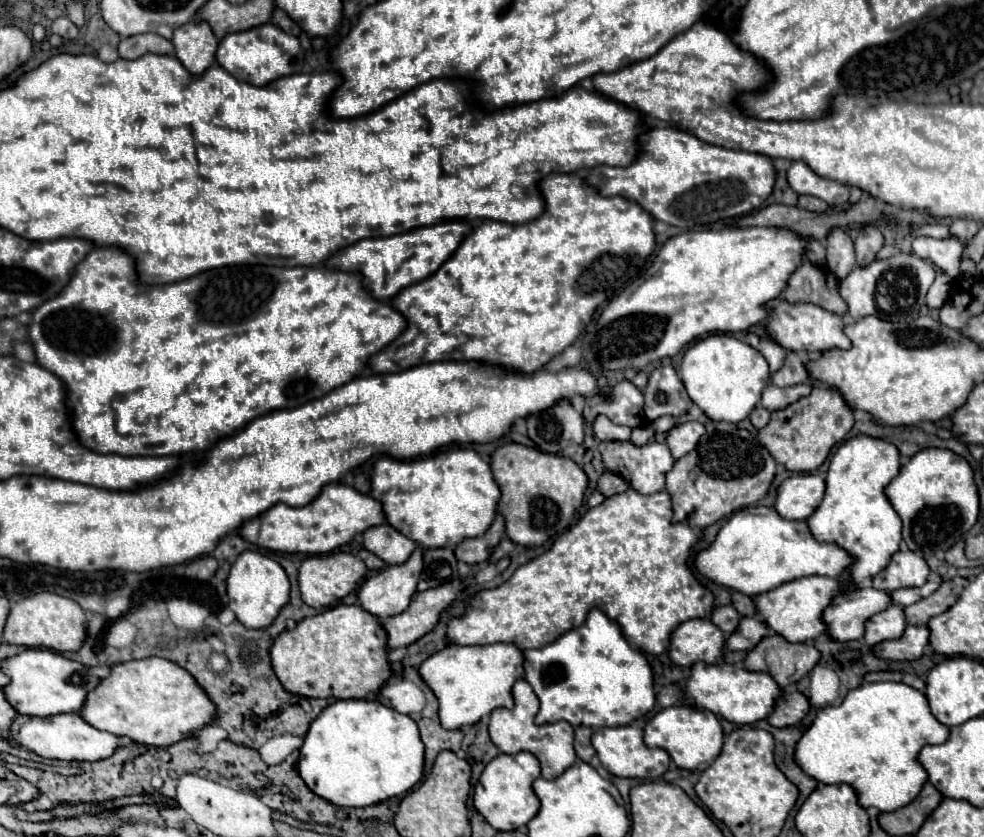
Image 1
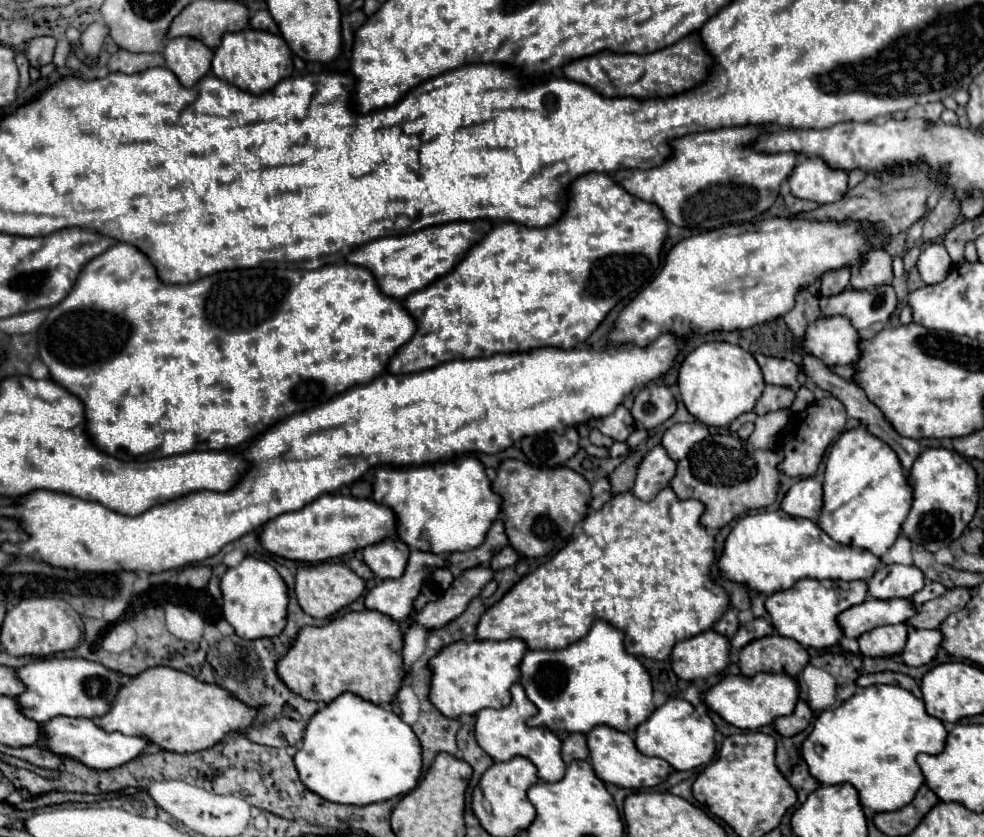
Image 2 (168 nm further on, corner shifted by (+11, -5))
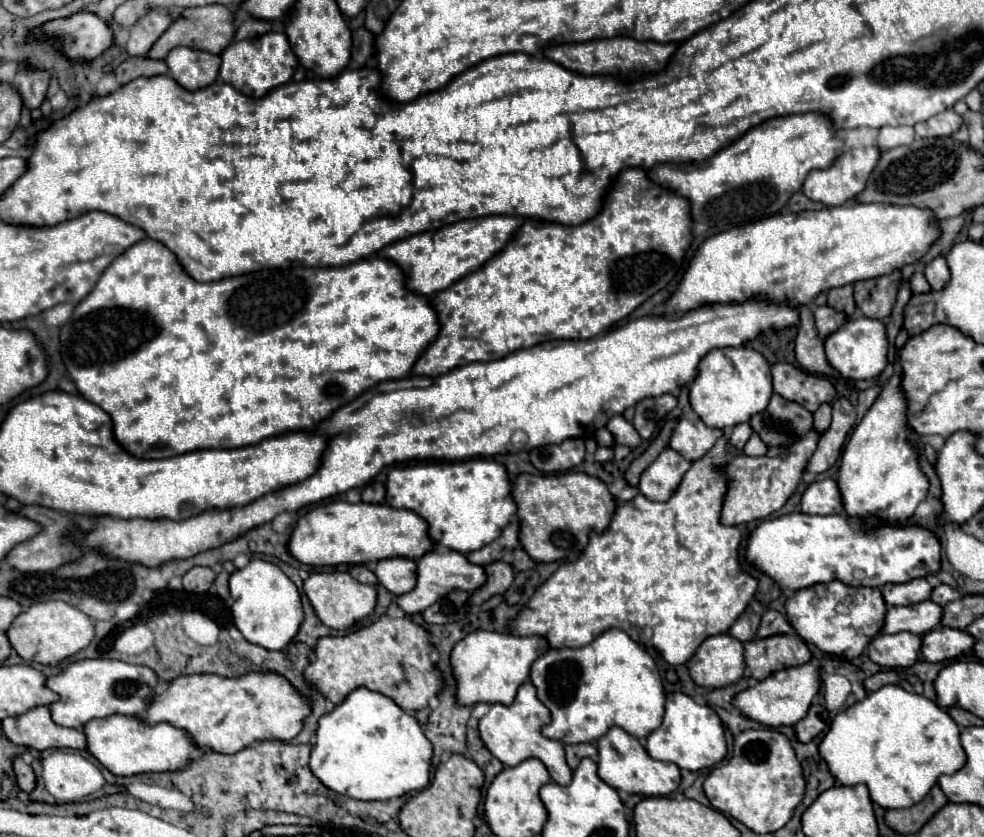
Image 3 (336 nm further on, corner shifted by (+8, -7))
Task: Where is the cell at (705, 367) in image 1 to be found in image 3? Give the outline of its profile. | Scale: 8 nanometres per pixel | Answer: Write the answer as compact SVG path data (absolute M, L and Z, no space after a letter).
M723 347L709 351L699 363L699 375L691 383L689 399L693 411L707 427L733 427L749 421L755 413L767 407L773 395L771 367L761 353L749 347Z

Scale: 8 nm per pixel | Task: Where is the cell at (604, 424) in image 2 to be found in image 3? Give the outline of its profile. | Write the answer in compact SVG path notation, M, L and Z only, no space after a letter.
M623 415L613 417L607 423L607 429L615 437L615 443L621 443L621 445L627 445L627 447L637 447L641 443L639 433L635 433L635 427Z

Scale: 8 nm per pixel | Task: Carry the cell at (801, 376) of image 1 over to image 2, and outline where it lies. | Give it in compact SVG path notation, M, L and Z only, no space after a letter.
M766 385L762 397L758 399L754 411L758 415L764 415L768 411L778 411L778 409L788 409L792 399L794 399L794 391L790 387L778 387L778 385Z

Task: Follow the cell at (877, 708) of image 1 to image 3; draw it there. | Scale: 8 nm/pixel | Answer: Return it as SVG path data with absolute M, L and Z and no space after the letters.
M885 685L863 701L835 715L819 753L841 785L865 783L873 803L883 809L917 805L945 773L959 771L967 755L959 741L959 727L935 701L907 693L903 687Z

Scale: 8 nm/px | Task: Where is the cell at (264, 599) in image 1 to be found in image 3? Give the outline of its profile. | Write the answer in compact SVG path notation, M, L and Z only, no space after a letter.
M251 559L243 569L237 569L231 579L231 597L235 611L235 625L243 637L269 651L283 651L291 639L299 633L303 623L303 605L295 583L273 563L263 559Z

